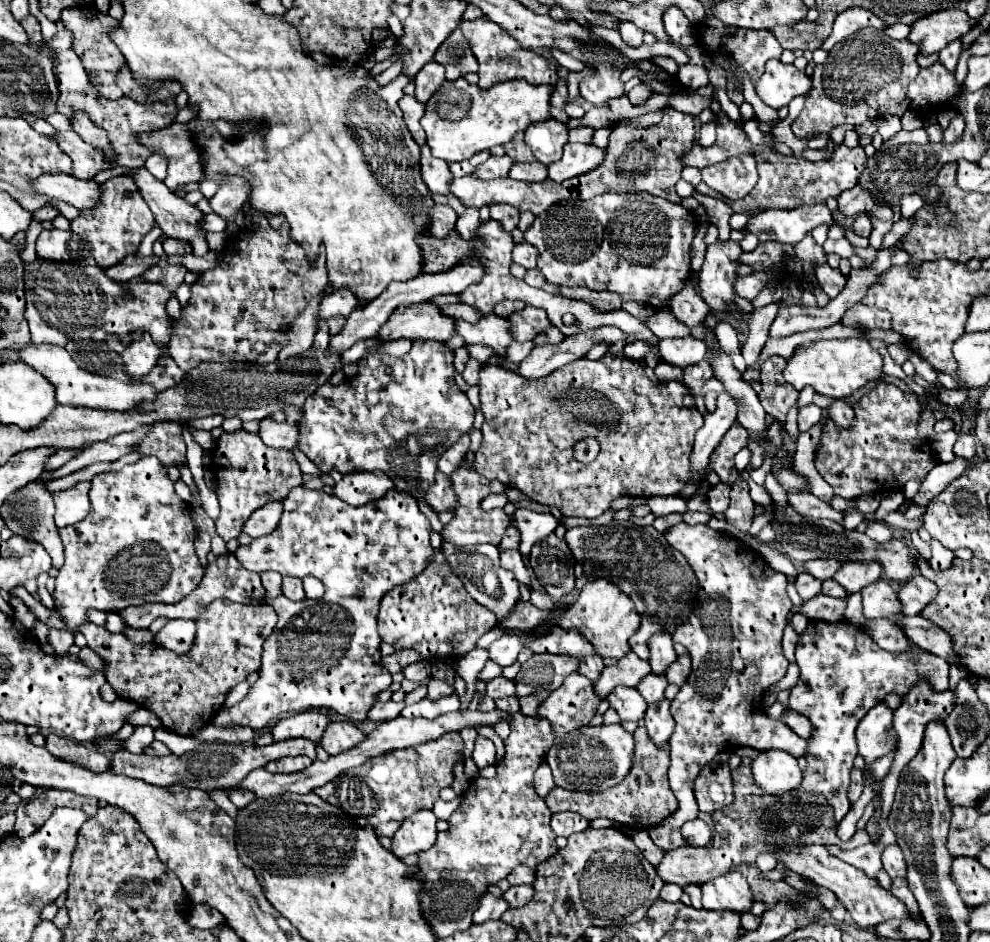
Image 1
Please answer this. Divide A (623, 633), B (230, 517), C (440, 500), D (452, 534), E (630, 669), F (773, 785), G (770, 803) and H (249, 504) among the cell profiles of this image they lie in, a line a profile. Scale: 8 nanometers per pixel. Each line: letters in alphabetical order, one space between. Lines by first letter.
A
B H
C
D
E
F
G

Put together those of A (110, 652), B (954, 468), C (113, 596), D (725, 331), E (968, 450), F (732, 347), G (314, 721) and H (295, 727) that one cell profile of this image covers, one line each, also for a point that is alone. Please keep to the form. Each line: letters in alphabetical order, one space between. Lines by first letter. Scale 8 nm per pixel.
A
B
C
D F
E
G H

